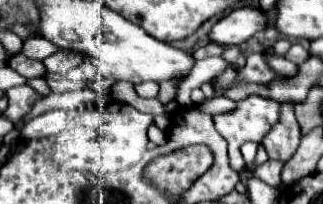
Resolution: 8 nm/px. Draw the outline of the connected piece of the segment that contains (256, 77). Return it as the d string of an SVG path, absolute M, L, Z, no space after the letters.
M255 53L255 55L247 57L247 65L237 73L235 83L261 83L261 85L269 85L277 77L279 77L279 73L271 71L267 61L263 61L263 53Z

